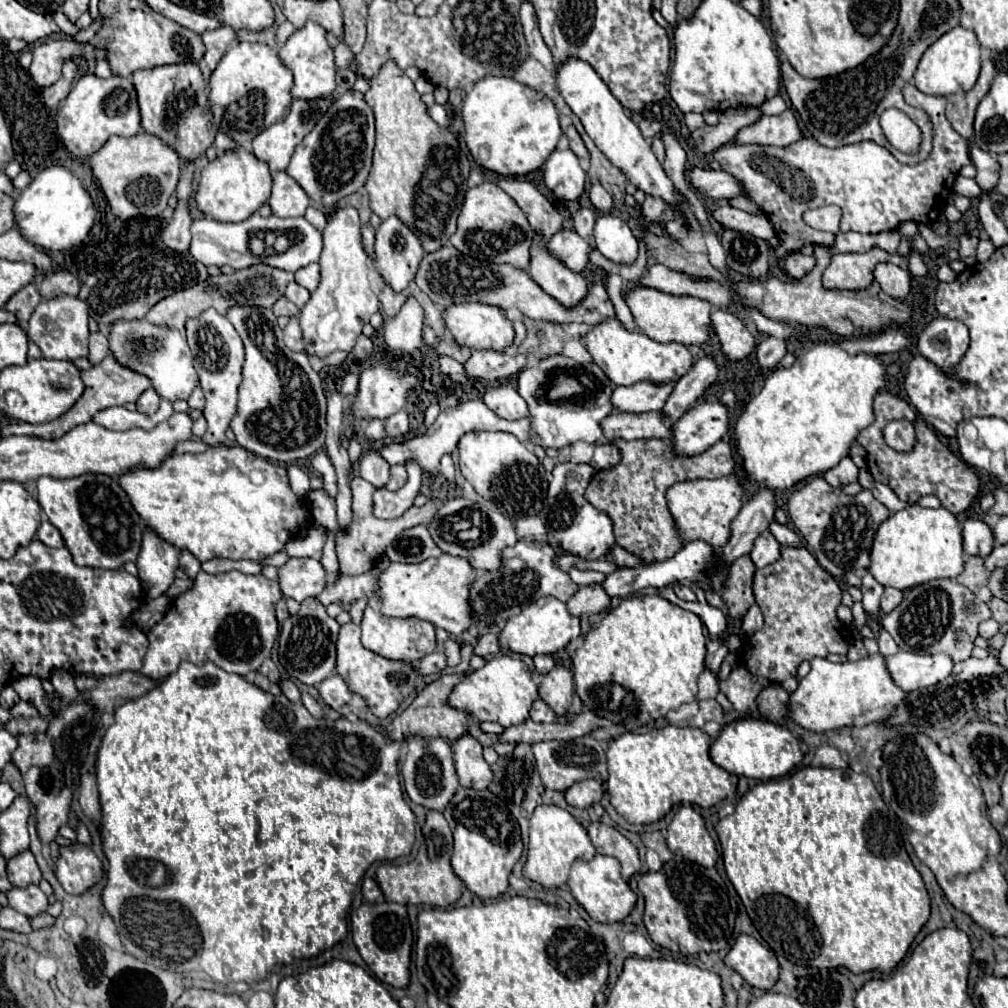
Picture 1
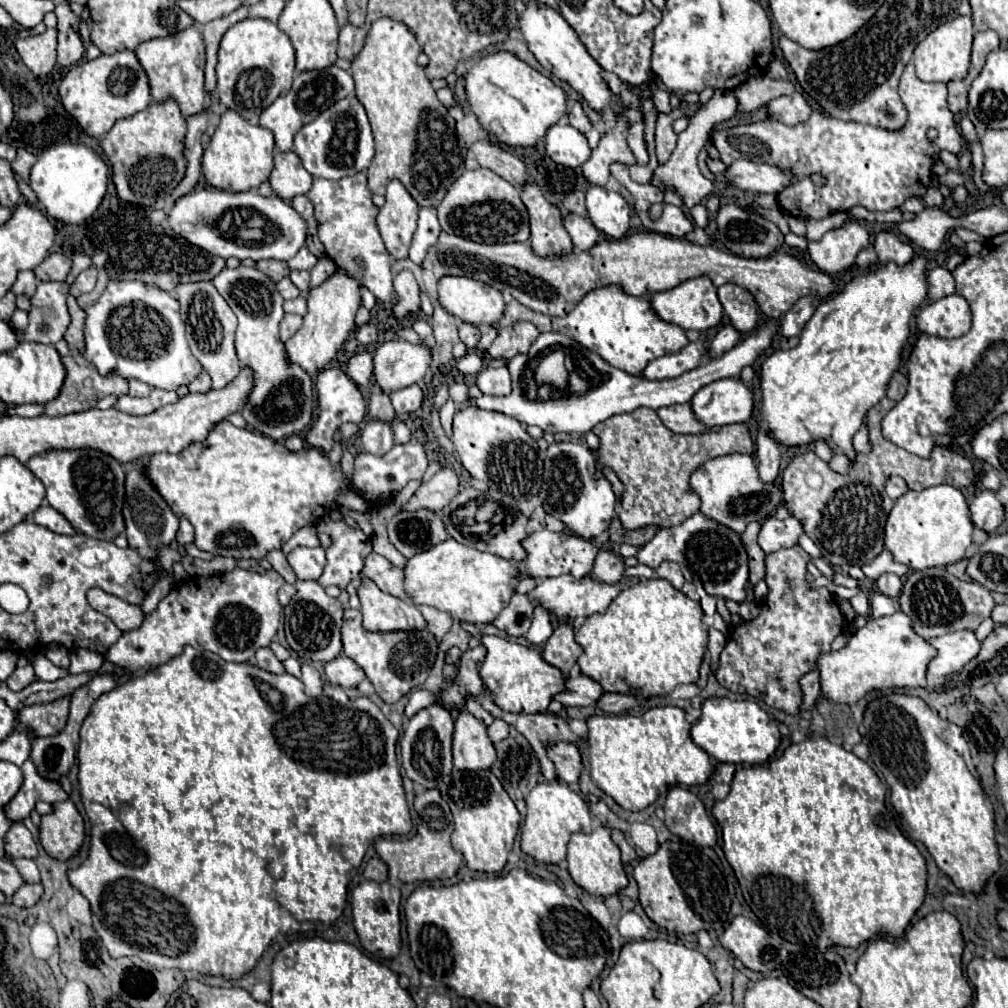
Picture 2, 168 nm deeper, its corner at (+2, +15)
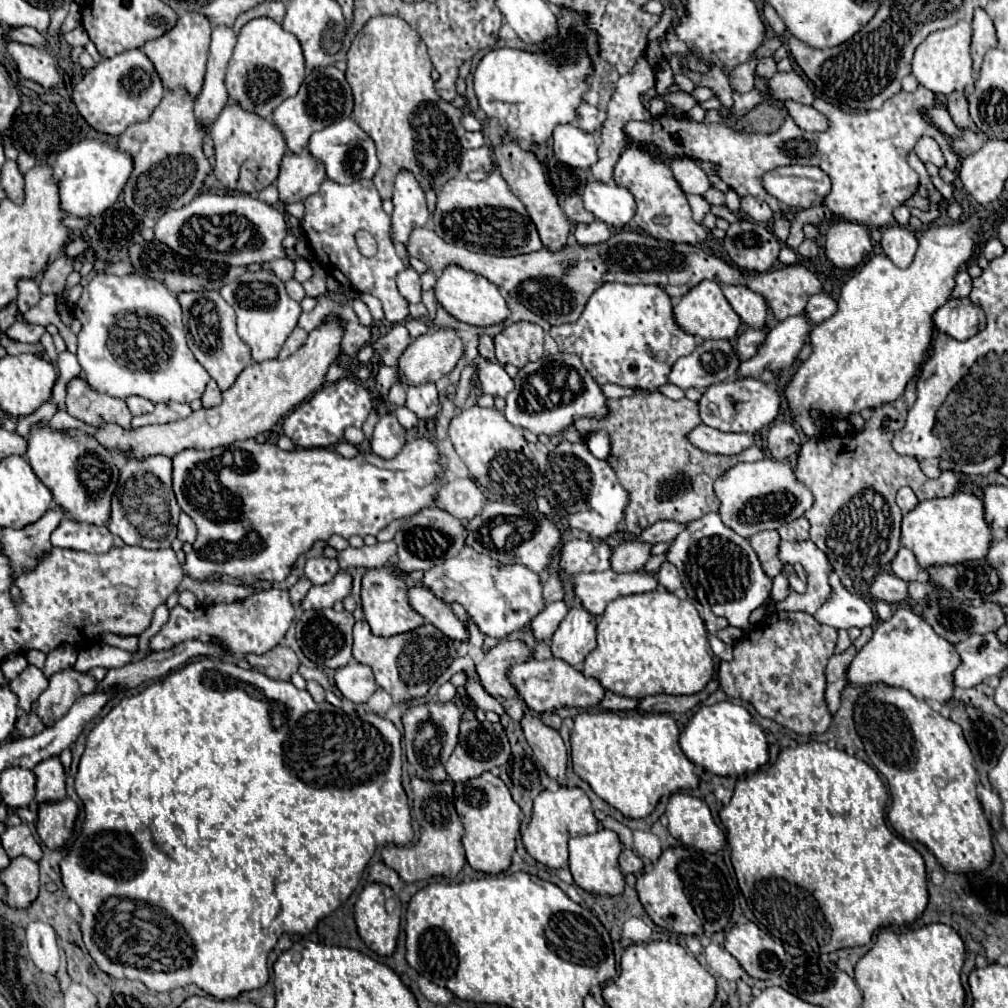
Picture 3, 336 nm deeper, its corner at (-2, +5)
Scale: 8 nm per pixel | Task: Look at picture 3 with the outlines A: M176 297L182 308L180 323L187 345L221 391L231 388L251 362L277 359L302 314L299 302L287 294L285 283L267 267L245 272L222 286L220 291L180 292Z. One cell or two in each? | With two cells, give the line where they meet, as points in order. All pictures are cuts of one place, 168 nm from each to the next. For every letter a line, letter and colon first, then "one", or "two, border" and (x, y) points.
A: two, border (220, 291), (220, 295), (235, 312), (236, 333), (250, 347), (250, 355), (254, 360)

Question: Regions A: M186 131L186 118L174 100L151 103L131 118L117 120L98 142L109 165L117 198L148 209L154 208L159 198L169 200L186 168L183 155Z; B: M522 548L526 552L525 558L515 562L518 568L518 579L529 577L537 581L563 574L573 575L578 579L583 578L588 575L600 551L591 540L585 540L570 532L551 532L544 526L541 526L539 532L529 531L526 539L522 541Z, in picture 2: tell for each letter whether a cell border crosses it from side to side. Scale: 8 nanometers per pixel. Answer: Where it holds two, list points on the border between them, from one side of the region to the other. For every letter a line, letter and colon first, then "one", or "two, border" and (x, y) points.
A: one
B: one

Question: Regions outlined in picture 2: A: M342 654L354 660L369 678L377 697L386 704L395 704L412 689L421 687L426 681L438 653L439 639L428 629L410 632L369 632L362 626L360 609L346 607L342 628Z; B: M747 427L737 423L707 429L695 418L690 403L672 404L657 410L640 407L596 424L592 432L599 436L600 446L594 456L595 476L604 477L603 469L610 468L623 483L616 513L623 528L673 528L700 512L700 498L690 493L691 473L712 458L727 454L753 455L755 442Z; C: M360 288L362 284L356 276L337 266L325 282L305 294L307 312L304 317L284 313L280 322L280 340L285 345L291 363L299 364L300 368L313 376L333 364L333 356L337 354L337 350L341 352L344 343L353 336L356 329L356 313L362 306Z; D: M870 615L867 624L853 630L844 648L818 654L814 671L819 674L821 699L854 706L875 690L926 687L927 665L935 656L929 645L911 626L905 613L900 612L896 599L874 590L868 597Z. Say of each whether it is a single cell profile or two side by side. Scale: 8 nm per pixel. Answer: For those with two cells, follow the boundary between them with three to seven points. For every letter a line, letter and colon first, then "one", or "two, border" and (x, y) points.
A: one
B: two, border (655, 410), (659, 420), (677, 433), (698, 433), (708, 429)
C: two, border (304, 317), (294, 334), (283, 342)
D: two, border (898, 610), (881, 617), (869, 617)

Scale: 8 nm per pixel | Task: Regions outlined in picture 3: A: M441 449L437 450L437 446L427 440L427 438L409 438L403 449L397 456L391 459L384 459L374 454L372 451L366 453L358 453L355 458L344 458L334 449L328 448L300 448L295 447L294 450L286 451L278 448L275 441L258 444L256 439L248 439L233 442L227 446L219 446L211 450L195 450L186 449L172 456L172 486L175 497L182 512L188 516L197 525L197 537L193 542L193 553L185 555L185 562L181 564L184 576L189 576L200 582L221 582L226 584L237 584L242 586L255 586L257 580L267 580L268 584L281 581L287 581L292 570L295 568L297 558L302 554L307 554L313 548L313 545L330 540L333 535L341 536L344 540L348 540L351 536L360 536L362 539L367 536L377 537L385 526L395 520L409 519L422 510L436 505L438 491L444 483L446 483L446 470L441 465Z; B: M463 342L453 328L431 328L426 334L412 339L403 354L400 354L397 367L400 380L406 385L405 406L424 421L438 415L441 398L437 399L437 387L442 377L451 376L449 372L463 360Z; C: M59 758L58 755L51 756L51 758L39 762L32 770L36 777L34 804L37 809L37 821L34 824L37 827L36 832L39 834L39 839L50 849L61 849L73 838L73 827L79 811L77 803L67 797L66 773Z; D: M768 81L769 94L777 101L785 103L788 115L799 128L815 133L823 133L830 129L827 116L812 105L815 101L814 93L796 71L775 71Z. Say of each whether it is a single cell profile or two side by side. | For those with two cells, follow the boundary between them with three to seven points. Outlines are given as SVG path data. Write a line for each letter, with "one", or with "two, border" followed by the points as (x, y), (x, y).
A: one
B: two, border (437, 384), (433, 381), (426, 381), (406, 387)
C: two, border (66, 797), (55, 801), (41, 801), (36, 806)
D: two, border (784, 102), (790, 99), (811, 105)

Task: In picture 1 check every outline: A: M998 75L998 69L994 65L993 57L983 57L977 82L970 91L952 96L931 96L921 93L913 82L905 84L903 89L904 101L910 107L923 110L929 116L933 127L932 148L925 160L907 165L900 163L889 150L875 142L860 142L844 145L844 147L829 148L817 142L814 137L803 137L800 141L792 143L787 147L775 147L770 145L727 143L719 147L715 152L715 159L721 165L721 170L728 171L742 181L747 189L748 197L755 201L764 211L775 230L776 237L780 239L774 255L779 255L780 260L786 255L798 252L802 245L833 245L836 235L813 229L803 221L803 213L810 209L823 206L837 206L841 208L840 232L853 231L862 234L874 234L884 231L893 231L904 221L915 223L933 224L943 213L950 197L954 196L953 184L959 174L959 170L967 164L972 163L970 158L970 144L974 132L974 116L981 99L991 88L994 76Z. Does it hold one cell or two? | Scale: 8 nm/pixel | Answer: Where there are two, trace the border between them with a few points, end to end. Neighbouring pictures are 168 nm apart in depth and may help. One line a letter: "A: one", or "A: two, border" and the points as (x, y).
A: two, border (946, 96), (945, 115), (948, 123), (954, 130), (970, 141)

